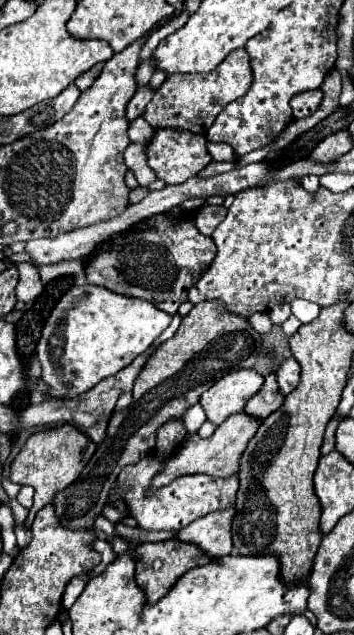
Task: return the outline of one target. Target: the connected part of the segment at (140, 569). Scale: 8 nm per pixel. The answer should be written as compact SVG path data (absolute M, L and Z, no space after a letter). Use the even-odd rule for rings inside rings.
M169 539L169 541L161 541L161 543L141 543L133 549L135 559L137 559L137 571L135 571L135 579L137 585L145 591L147 601L155 603L161 597L165 597L165 593L169 593L169 589L177 583L177 579L187 573L189 569L207 565L211 561L209 555L205 555L205 551L197 549L197 545L189 545L183 543L179 539ZM199 555L199 559L197 559Z

